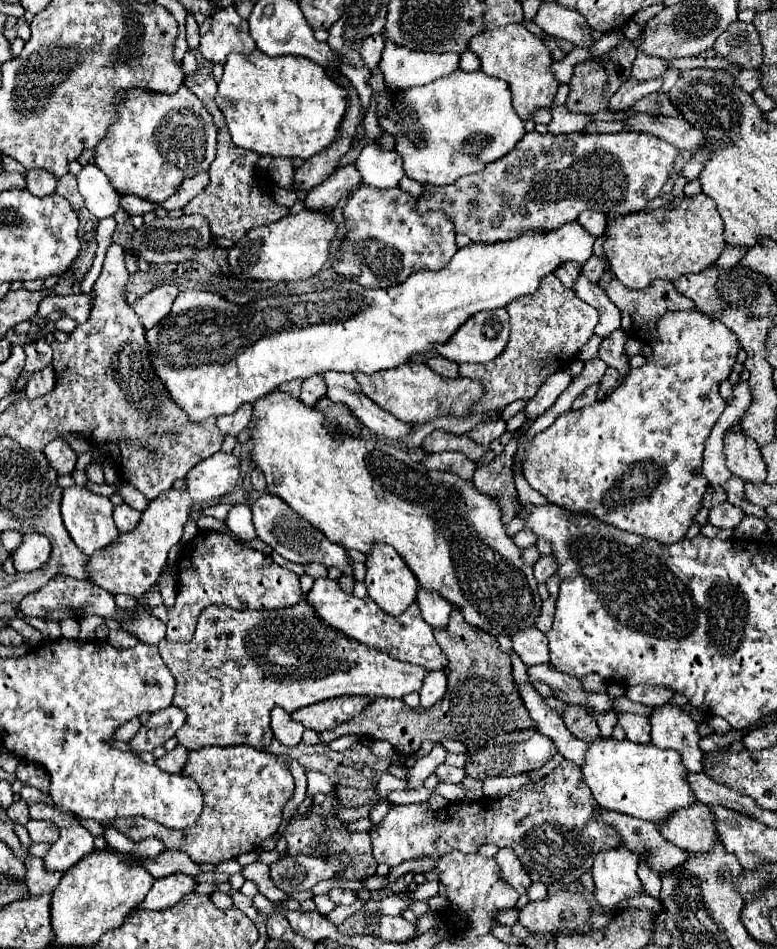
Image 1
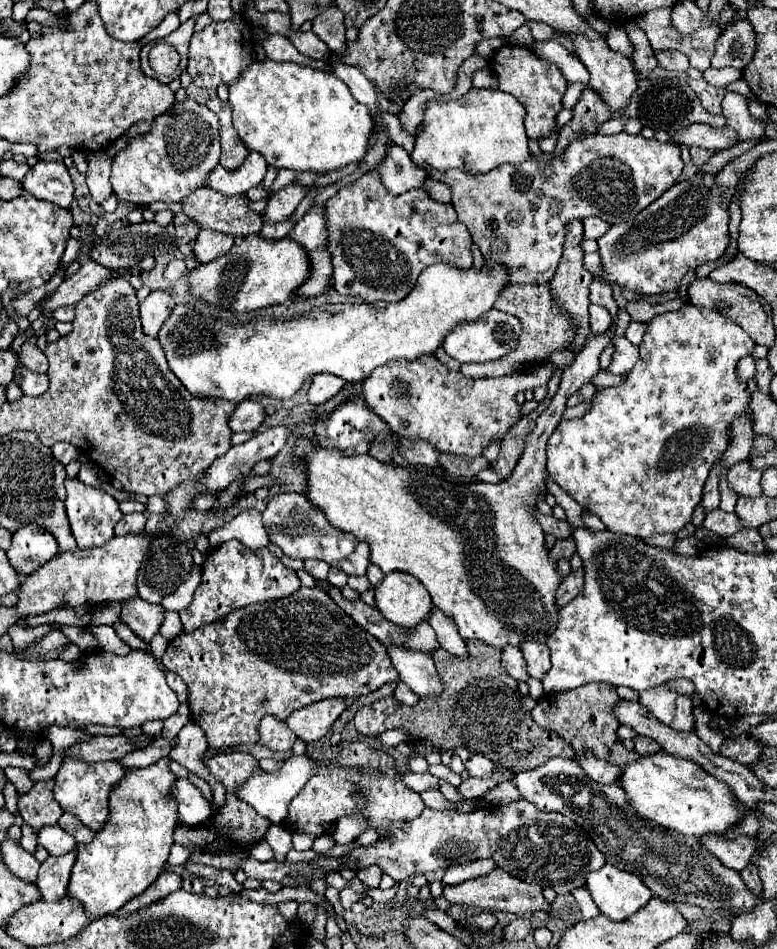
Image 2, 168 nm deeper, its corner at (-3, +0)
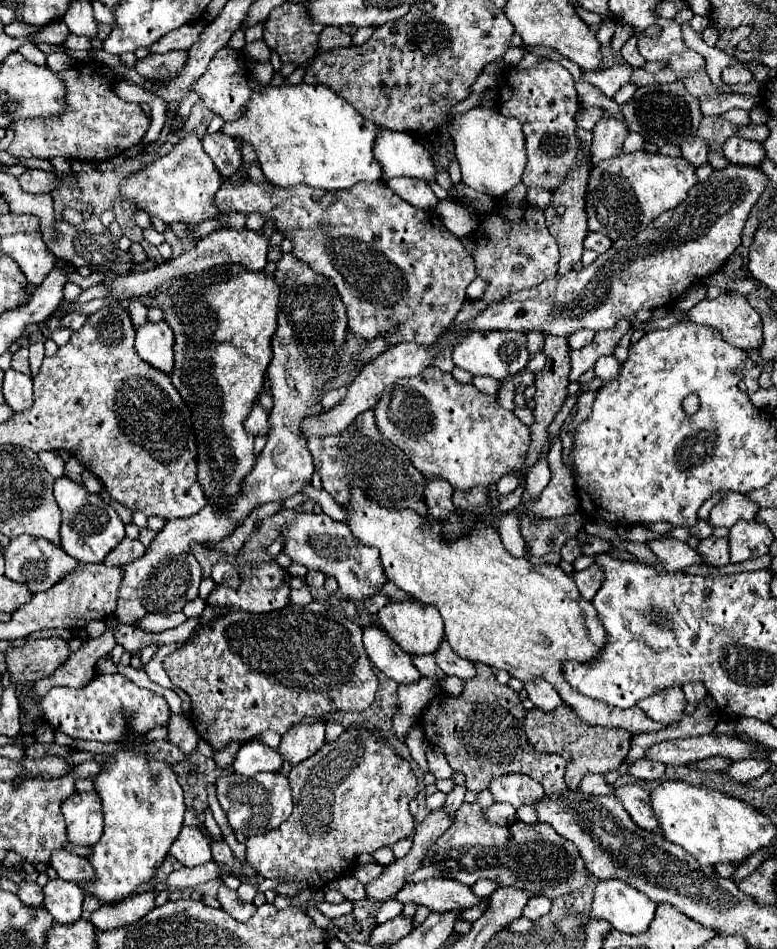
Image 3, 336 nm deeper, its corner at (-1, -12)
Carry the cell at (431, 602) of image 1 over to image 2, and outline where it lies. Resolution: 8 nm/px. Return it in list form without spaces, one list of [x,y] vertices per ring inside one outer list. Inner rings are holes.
[[[432,610],[430,614],[430,626],[436,630],[436,636],[438,636],[438,644],[440,648],[444,648],[446,652],[450,652],[452,656],[456,658],[468,658],[468,650],[466,650],[466,642],[460,640],[460,634],[454,626],[454,622],[440,614],[440,610]]]

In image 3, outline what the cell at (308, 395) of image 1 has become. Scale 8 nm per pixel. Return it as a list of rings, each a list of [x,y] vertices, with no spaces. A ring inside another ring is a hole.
[[[340,386],[340,388],[332,388],[330,392],[326,392],[322,396],[322,408],[324,410],[330,410],[330,406],[336,406],[344,396],[346,396],[346,386]]]

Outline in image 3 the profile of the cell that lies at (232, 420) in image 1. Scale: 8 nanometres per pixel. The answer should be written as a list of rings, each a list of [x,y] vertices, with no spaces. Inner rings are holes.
[[[254,404],[248,418],[244,420],[244,428],[246,428],[246,432],[250,432],[254,436],[266,436],[270,430],[268,412],[260,404]]]

